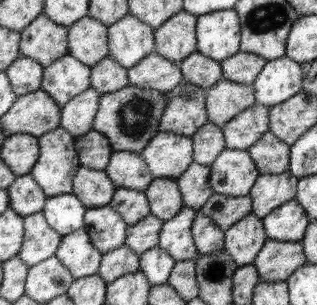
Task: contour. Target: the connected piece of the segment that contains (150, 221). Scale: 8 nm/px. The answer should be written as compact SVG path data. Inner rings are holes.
M150 213L136 224L129 225L124 244L141 255L157 246L162 225L163 221Z

